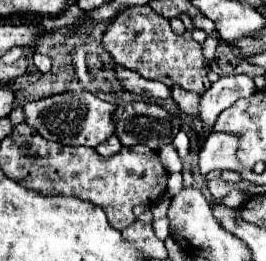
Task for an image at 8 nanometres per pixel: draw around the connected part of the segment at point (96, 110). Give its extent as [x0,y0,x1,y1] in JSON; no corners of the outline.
[24,91,116,147]

